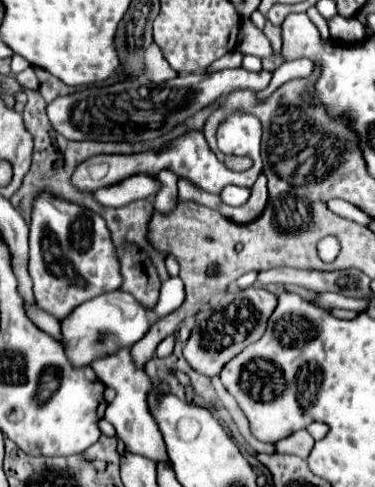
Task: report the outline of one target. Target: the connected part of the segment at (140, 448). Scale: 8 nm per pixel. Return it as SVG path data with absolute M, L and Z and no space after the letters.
M127 347L117 349L115 355L105 355L101 359L95 359L95 363L91 363L91 367L105 385L109 385L117 391L117 397L113 399L113 403L107 405L103 417L115 427L117 437L125 443L125 447L129 451L145 455L147 459L153 459L155 463L169 461L167 453L165 453L165 443L163 443L161 431L159 431L151 411L149 411L149 405L147 405L147 397L153 389L153 383L149 379L149 375L145 373L145 369L133 361L131 349L127 349Z

